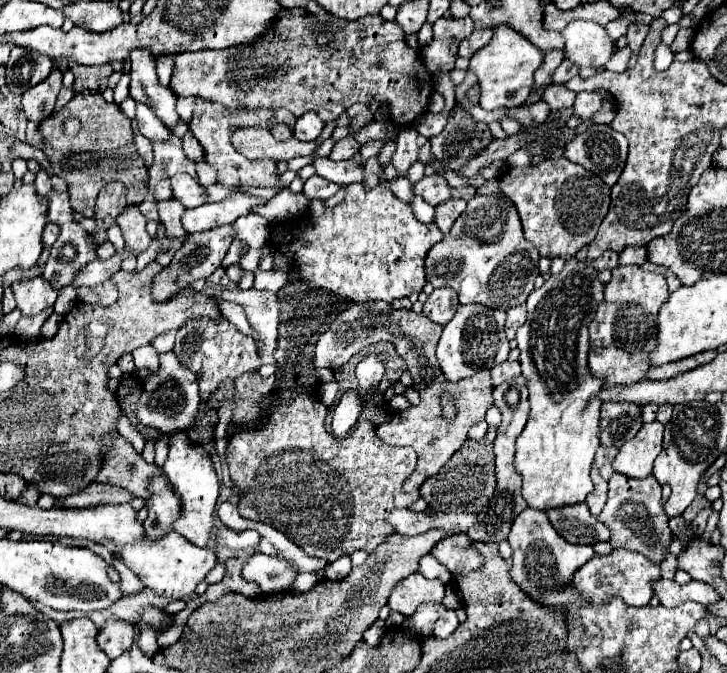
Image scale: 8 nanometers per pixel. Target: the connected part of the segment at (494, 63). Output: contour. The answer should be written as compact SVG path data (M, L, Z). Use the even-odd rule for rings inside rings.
M508 25L494 27L494 37L488 45L484 45L474 57L470 57L468 71L476 73L480 83L480 105L486 111L498 107L518 107L522 105L534 85L534 71L542 63L542 51L538 51L526 37L510 29Z

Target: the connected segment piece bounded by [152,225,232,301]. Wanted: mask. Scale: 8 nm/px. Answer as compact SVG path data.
M230 225L188 235L186 243L176 251L172 263L168 267L164 267L164 273L158 273L158 277L154 277L154 285L152 285L154 301L168 301L174 293L178 293L178 289L192 287L194 281L210 277L214 273L214 269L220 267L220 261L224 259L230 243L232 243L232 227Z

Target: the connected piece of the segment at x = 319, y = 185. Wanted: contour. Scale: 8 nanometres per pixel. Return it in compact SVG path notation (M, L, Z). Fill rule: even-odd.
M314 174L304 183L302 193L312 201L312 199L328 199L336 191L338 191L336 183L328 182L328 180Z

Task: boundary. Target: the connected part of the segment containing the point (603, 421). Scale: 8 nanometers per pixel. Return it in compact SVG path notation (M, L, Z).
M602 403L600 411L600 443L622 447L642 427L642 409L630 403Z

